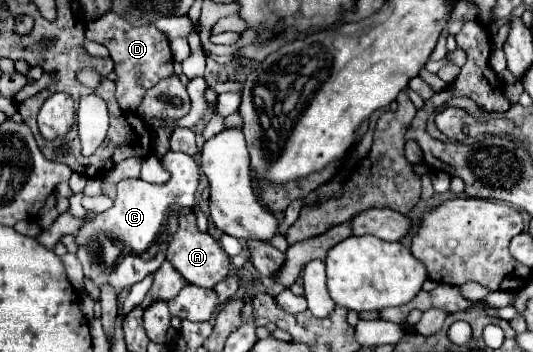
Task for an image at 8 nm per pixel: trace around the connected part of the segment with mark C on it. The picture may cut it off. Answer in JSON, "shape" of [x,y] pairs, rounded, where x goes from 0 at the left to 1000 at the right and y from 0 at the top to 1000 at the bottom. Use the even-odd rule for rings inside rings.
{"shape":[[[315,429],[304,446],[304,469],[308,469],[308,480],[319,480],[323,509],[315,520],[304,520],[293,531],[285,520],[274,520],[278,565],[274,565],[274,554],[266,554],[266,537],[259,526],[244,531],[240,520],[225,520],[221,526],[225,560],[214,565],[214,582],[188,611],[161,622],[158,639],[150,645],[150,656],[139,662],[139,679],[146,696],[143,730],[154,747],[158,787],[173,793],[184,821],[191,821],[195,804],[210,810],[210,821],[218,821],[218,844],[233,821],[244,821],[251,804],[266,798],[274,781],[289,776],[308,747],[311,707],[334,645],[334,599],[341,588],[356,588],[356,594],[364,588],[364,554],[368,554],[368,531],[371,531],[371,509],[375,509],[368,457],[349,435]],[[188,668],[210,668],[218,685],[233,690],[233,713],[229,713],[229,730],[218,759],[191,759],[180,747],[180,713],[169,702],[169,690],[184,685]]]}

